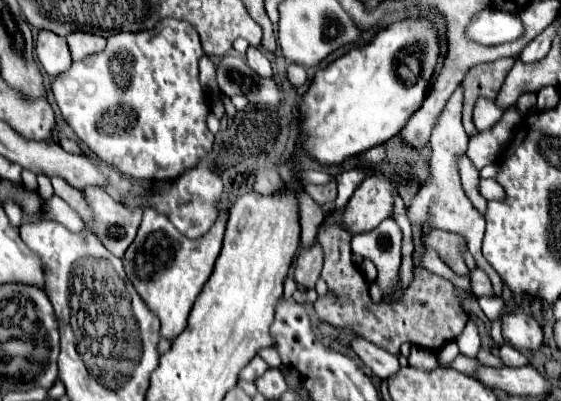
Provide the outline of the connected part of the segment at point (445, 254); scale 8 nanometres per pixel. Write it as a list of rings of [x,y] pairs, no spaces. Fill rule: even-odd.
[[[430,231],[428,237],[426,237],[426,243],[424,247],[434,247],[442,261],[446,261],[450,265],[450,269],[456,273],[456,275],[468,275],[468,267],[464,265],[464,259],[462,259],[462,249],[466,247],[464,239],[456,233],[448,233],[448,231]]]

